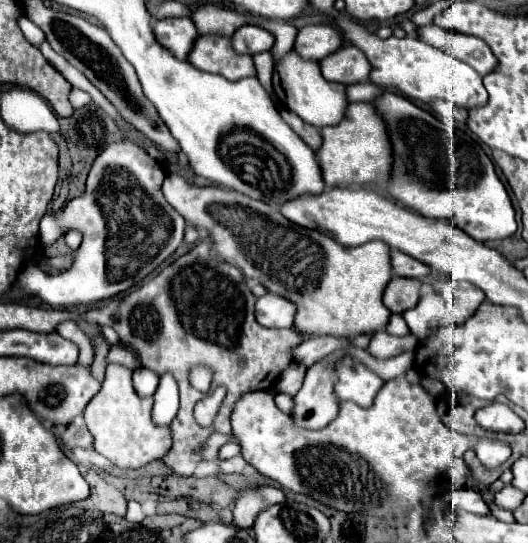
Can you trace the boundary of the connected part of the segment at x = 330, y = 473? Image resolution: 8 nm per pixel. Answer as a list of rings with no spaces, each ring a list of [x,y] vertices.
[[[404,376],[384,382],[370,408],[362,408],[356,402],[342,402],[338,418],[320,430],[302,430],[294,426],[290,414],[276,408],[272,390],[250,392],[244,394],[234,408],[232,430],[240,440],[246,462],[260,474],[276,480],[282,488],[306,494],[340,512],[390,520],[404,518],[412,510],[422,510],[430,500],[442,498],[448,492],[468,488],[470,472],[462,456],[466,448],[472,448],[476,438],[450,430],[442,422],[432,396],[420,384],[410,384]]]

